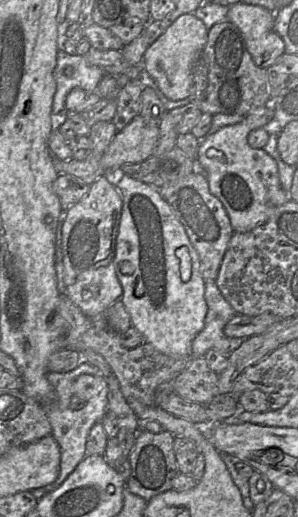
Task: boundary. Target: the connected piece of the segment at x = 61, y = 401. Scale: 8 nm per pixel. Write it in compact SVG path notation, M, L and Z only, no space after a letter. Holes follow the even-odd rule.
M83 362L75 369L65 373L48 371L47 379L53 386L56 392L56 397L53 403L45 404L44 409L51 424L51 435L59 444L61 459L59 475L56 481L45 487L31 490L32 494L37 500L43 497L47 492L58 488L64 482L64 480L74 471L76 466L83 460L83 458L86 456L87 437L92 426L97 422L101 422L103 417L108 412L107 380L99 369L93 367L89 363ZM81 374L90 374L92 376L95 376L100 384L100 391L96 396L87 401L83 408L81 408L80 410L72 410L69 407L70 399L72 397L71 387L75 379Z

